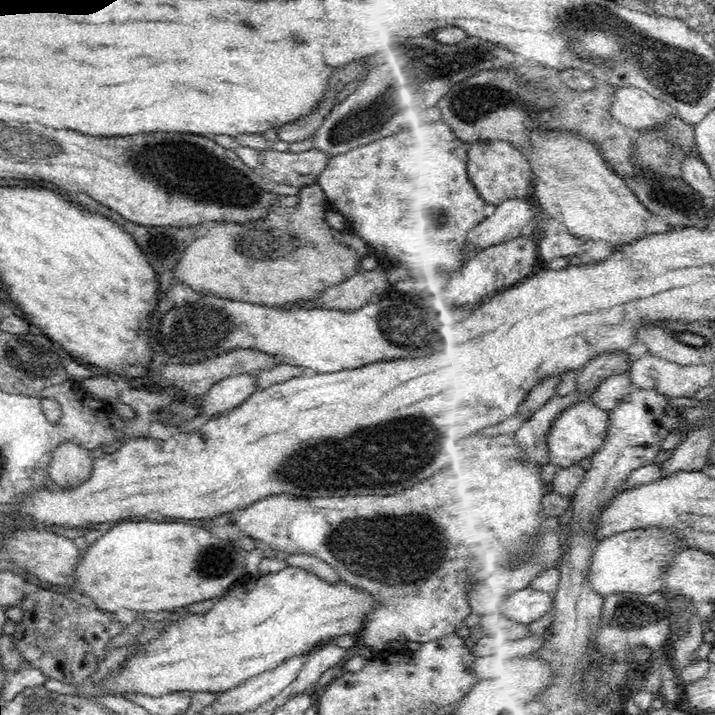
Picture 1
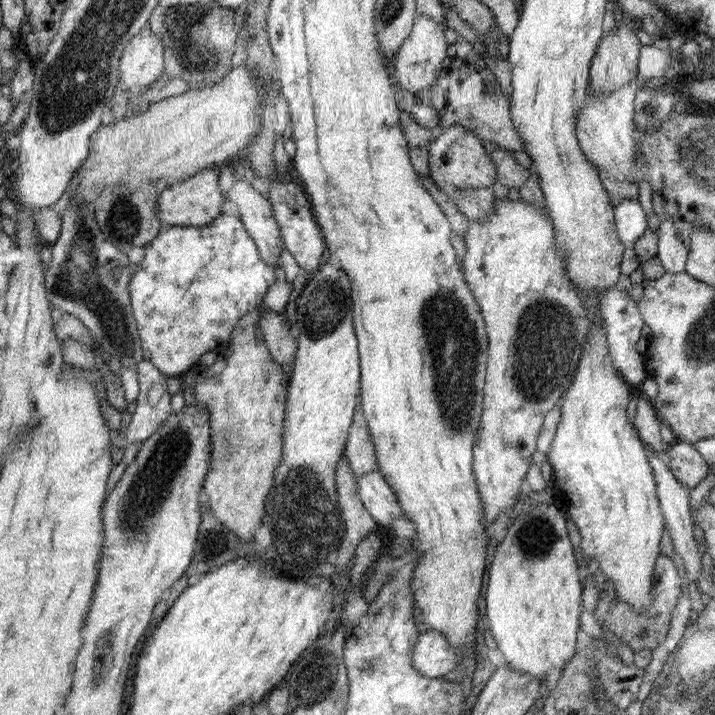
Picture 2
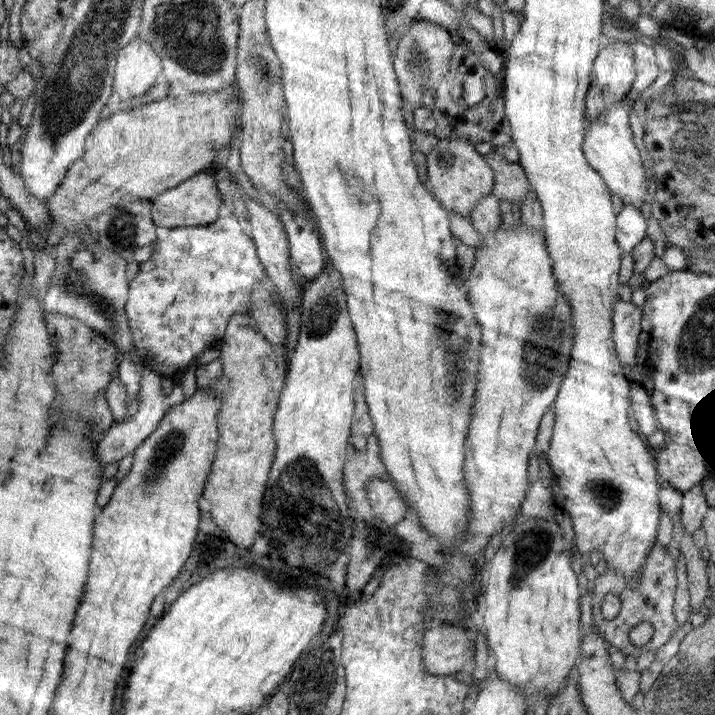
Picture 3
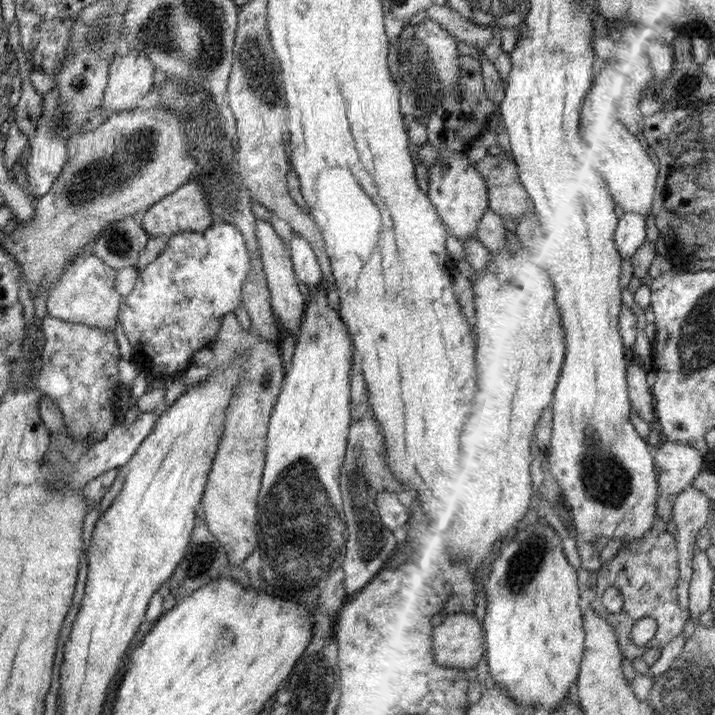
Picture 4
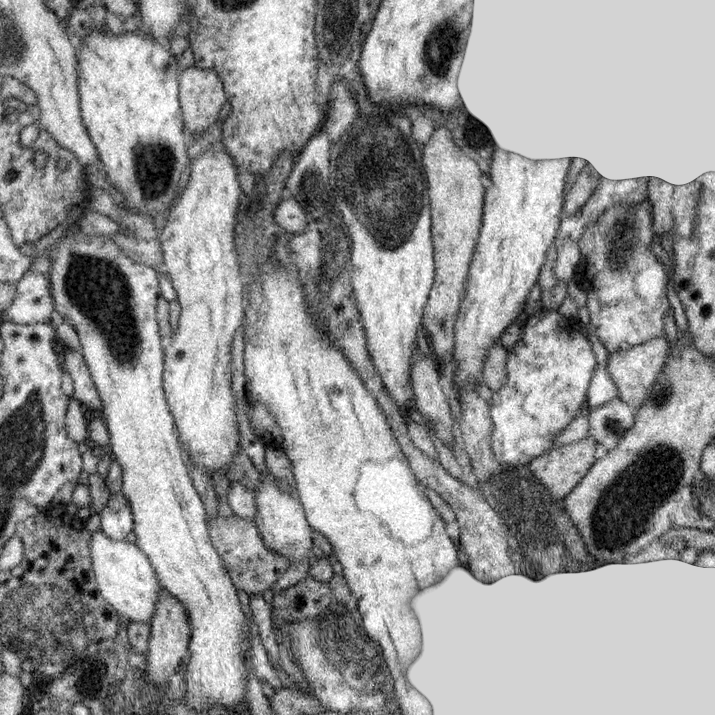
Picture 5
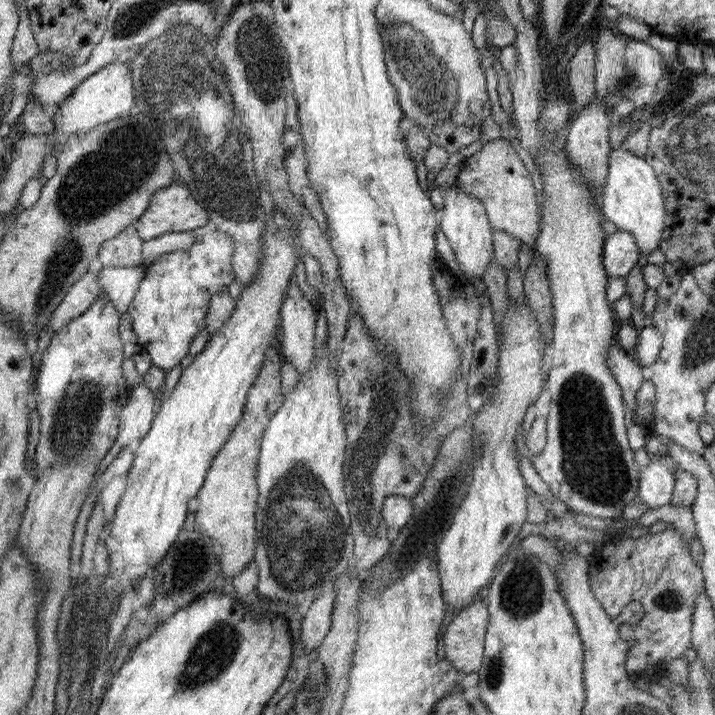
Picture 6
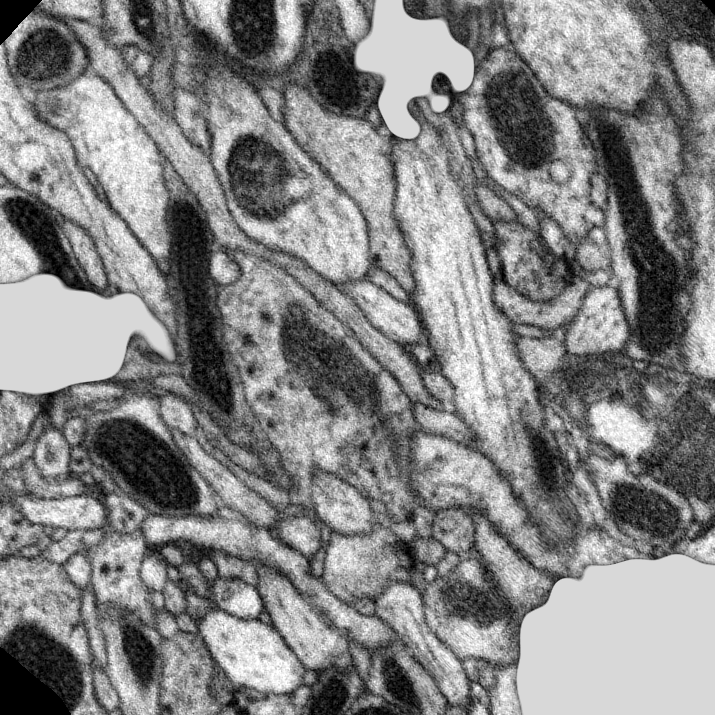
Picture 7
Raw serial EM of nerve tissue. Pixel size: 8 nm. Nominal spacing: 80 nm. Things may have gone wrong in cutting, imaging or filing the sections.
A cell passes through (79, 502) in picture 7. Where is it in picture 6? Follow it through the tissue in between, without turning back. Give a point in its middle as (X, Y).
(714, 515)

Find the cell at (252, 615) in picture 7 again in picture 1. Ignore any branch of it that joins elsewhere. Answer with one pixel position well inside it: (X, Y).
(526, 606)

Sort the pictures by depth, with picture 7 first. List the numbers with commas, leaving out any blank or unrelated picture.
7, 6, 5, 4, 3, 2, 1

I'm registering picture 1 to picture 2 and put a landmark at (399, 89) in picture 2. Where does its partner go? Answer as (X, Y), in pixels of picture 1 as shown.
(627, 362)

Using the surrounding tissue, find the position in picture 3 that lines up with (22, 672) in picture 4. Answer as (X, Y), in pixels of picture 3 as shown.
(24, 667)

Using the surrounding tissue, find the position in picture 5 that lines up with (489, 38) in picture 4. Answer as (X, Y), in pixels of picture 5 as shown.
(288, 701)

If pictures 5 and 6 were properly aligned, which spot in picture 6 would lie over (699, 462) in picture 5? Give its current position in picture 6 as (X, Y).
(42, 190)

